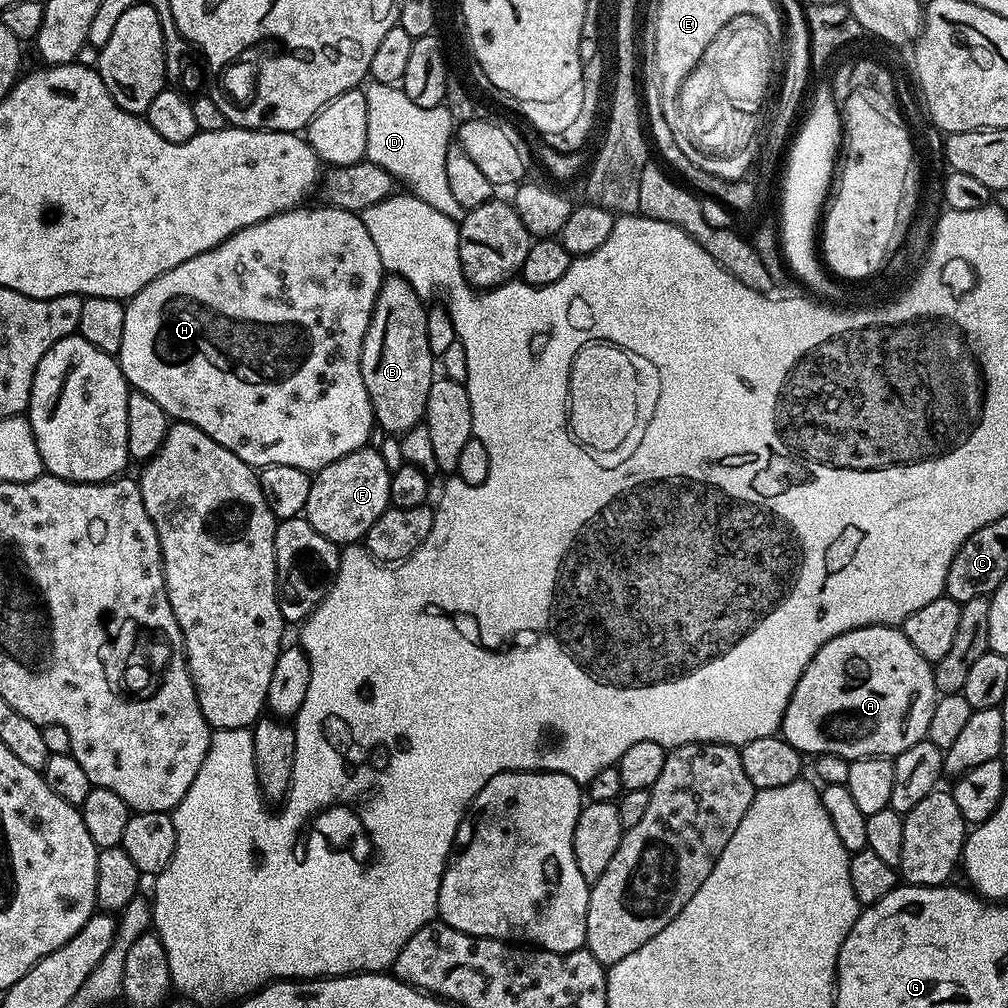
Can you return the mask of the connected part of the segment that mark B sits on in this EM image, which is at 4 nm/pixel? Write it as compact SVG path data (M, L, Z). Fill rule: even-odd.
M385 275L382 286L374 302L374 314L370 318L370 326L366 330L366 338L362 342L362 382L366 382L366 394L372 403L372 415L375 423L384 432L403 434L409 432L425 419L427 395L434 379L432 363L434 357L430 350L430 342L426 342L426 318L428 308L425 301L415 292L401 276Z

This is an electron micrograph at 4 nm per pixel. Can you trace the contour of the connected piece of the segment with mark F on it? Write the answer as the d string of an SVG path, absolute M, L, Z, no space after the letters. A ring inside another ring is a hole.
M365 446L338 458L338 462L330 462L330 466L321 468L312 476L310 494L306 497L306 506L302 513L305 520L322 534L322 538L332 541L337 546L347 546L363 541L364 535L378 522L378 518L390 506L390 482L392 472L380 452L375 452L372 446Z

